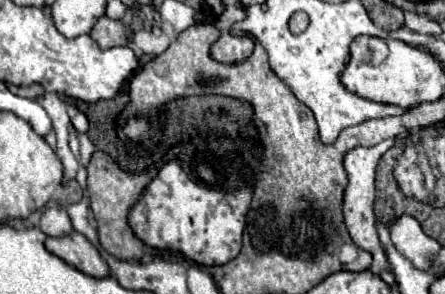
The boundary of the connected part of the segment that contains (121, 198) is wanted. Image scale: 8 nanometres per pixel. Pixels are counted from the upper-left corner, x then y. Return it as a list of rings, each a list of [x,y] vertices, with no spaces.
[[[94,152],[92,160],[88,164],[88,194],[90,194],[90,202],[92,202],[92,212],[94,212],[94,218],[98,224],[100,244],[108,254],[112,254],[118,260],[140,262],[146,254],[146,246],[132,234],[132,230],[126,222],[126,216],[128,216],[128,210],[132,208],[132,204],[136,202],[136,198],[140,196],[140,190],[144,190],[144,186],[150,182],[150,178],[152,178],[152,170],[128,174],[104,152]]]

